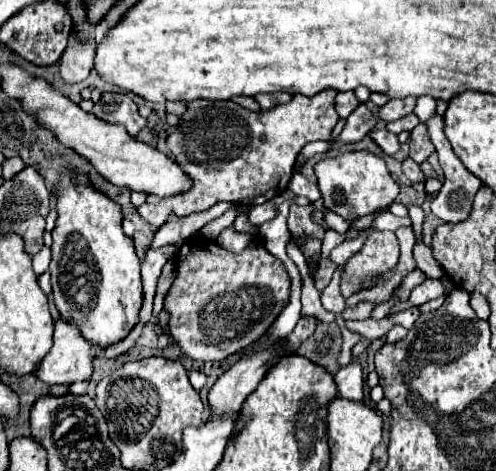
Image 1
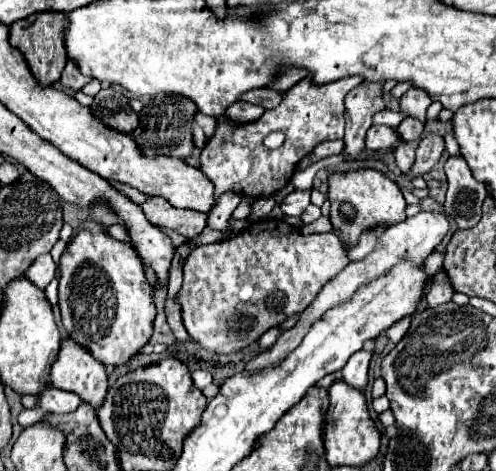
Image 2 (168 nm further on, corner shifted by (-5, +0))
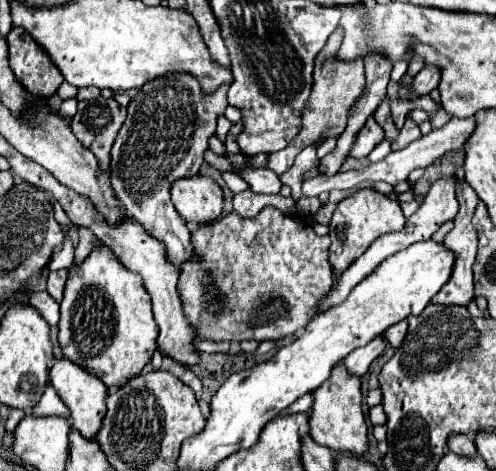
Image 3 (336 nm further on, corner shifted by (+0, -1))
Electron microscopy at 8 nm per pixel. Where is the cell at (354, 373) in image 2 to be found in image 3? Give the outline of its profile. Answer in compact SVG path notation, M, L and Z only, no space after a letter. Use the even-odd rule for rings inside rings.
M382 335L374 337L368 345L354 349L354 351L346 357L346 361L344 361L346 369L348 369L352 375L362 377L362 375L368 371L370 363L372 363L372 361L374 361L382 351L384 351L384 347L386 347L384 337L382 337Z

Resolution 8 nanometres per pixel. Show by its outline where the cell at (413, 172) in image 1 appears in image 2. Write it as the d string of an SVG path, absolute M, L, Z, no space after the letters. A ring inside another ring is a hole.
M399 142L399 146L395 148L395 162L403 174L409 174L409 168L415 162L415 146L407 142Z

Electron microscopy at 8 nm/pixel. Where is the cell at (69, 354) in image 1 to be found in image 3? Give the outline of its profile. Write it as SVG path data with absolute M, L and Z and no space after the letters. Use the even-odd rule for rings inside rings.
M60 359L54 363L54 367L50 369L50 383L56 387L62 403L70 409L70 419L76 431L80 431L82 437L86 439L94 439L96 433L102 427L102 419L106 415L106 395L108 389L106 385L102 385L96 377L92 377L88 371L84 371L82 367L70 363L68 359Z

